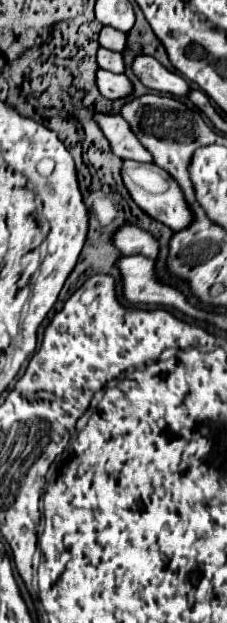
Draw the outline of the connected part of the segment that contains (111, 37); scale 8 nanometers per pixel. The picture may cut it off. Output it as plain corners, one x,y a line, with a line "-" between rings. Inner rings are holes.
102,28
100,46
108,48
108,50
124,52
126,50
126,34
120,30
114,30
114,28

